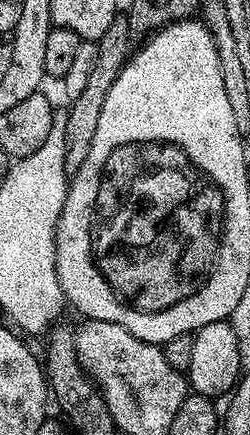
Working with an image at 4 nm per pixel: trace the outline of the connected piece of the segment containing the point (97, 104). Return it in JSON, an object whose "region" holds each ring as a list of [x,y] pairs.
{"region":[[[118,18],[111,22],[111,30],[103,34],[103,38],[97,40],[97,61],[91,70],[87,81],[87,87],[79,98],[71,101],[71,107],[65,112],[67,118],[67,130],[65,131],[65,174],[72,178],[78,170],[87,162],[87,154],[91,154],[91,142],[95,139],[95,129],[99,127],[99,114],[103,114],[103,102],[107,102],[107,90],[115,82],[115,78],[121,73],[121,67],[127,63],[135,48],[135,37],[129,28],[129,21]]]}

